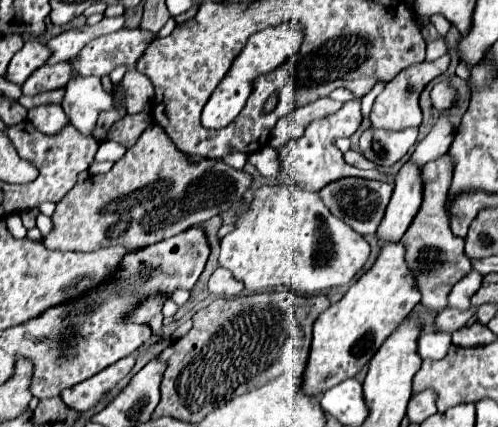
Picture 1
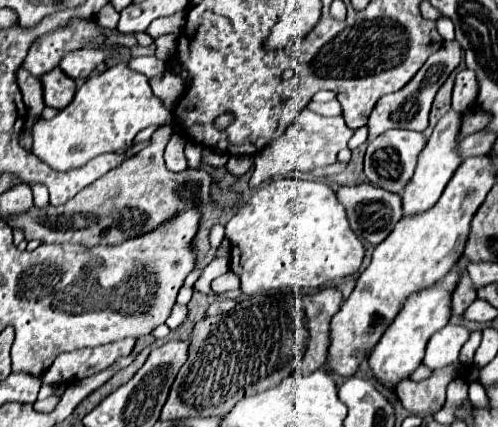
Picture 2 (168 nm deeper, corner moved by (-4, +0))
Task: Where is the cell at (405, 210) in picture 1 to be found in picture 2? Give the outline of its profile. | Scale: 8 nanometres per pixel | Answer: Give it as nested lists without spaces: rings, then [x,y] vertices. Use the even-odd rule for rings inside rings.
[[[448,110],[436,124],[426,148],[422,150],[420,158],[418,158],[418,166],[416,172],[412,176],[412,182],[406,186],[404,194],[402,194],[402,202],[404,202],[404,214],[412,216],[412,214],[422,214],[428,208],[432,208],[440,194],[444,192],[448,180],[452,178],[452,174],[456,172],[456,168],[462,164],[462,158],[458,154],[458,134],[462,128],[462,114],[456,110]]]

